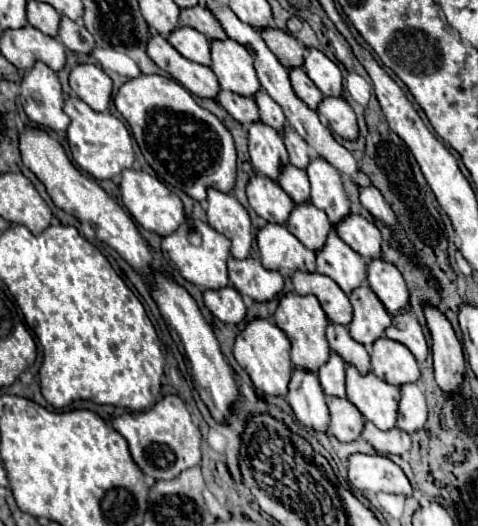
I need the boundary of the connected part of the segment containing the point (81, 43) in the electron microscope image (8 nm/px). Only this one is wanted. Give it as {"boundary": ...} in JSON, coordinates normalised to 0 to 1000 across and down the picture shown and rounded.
{"boundary":[[[142,30],[126,34],[126,61],[121,68],[130,72],[134,87],[159,103],[184,103],[197,91],[197,72],[192,65],[167,49],[163,42],[146,38]]]}

